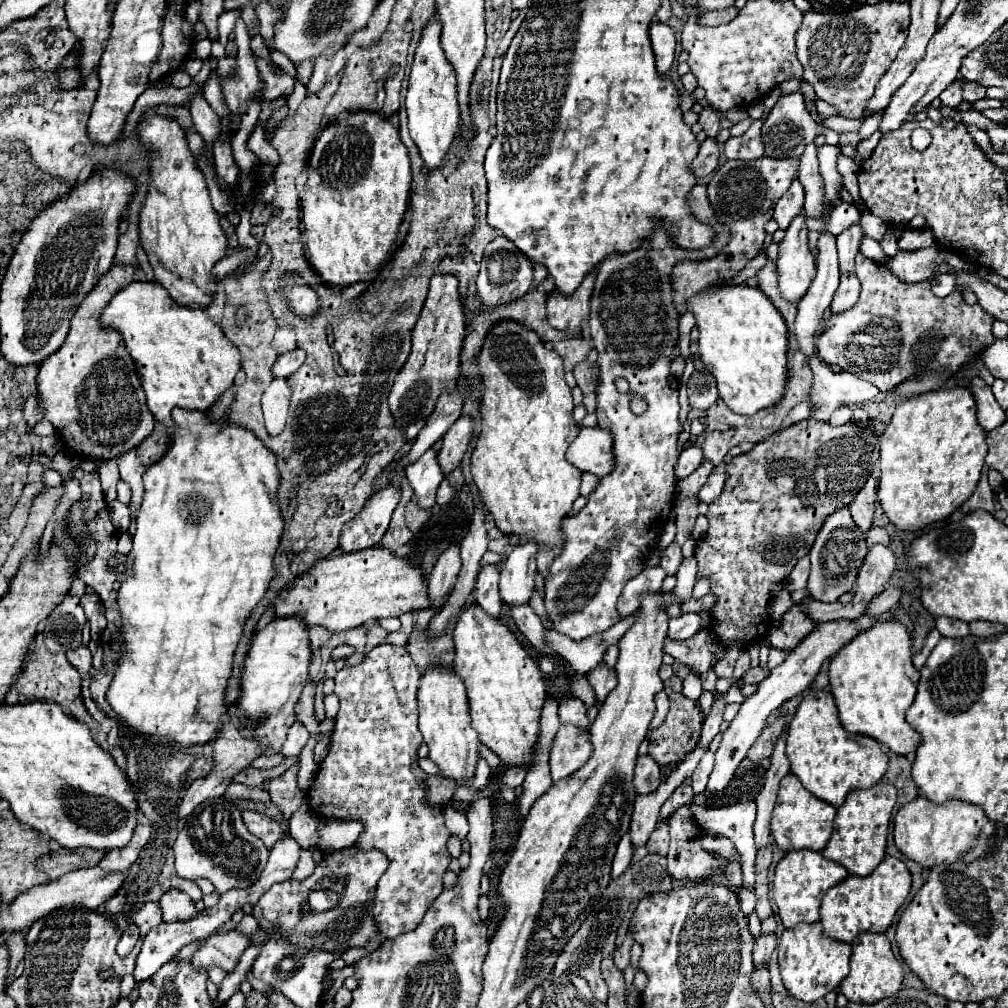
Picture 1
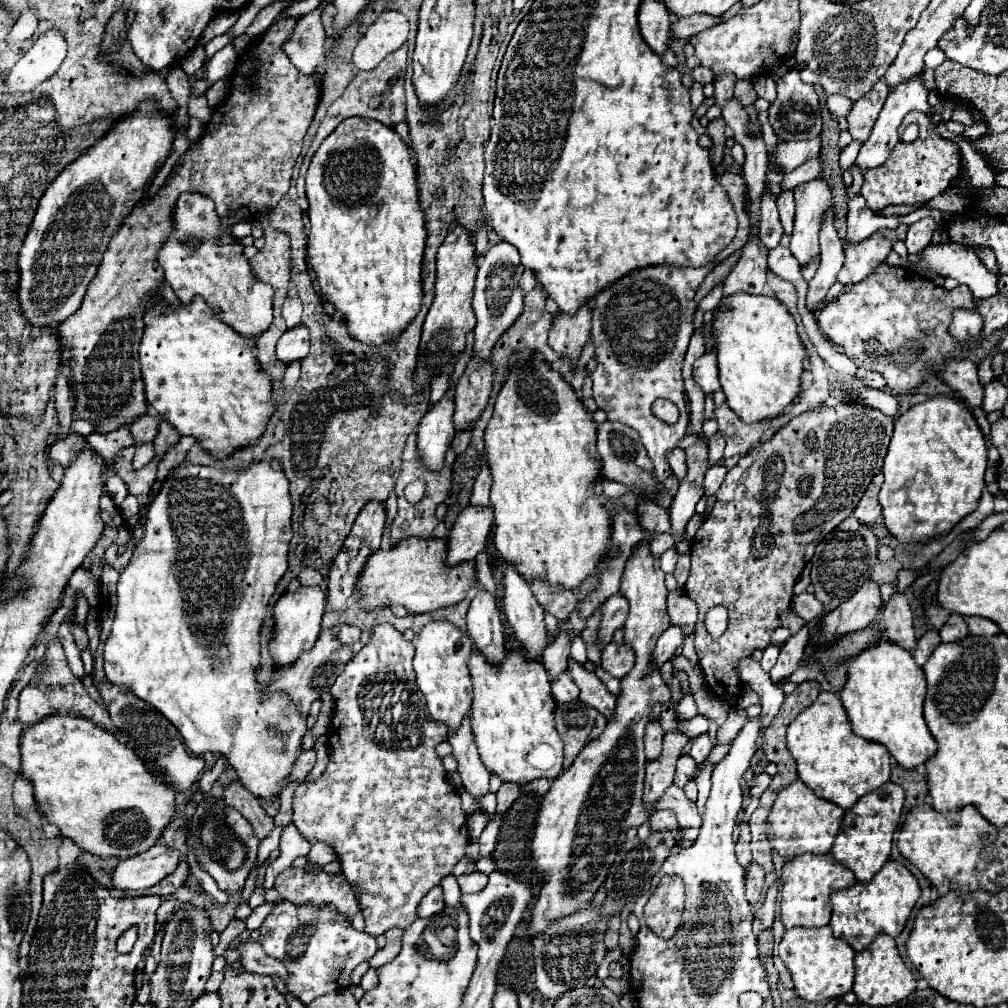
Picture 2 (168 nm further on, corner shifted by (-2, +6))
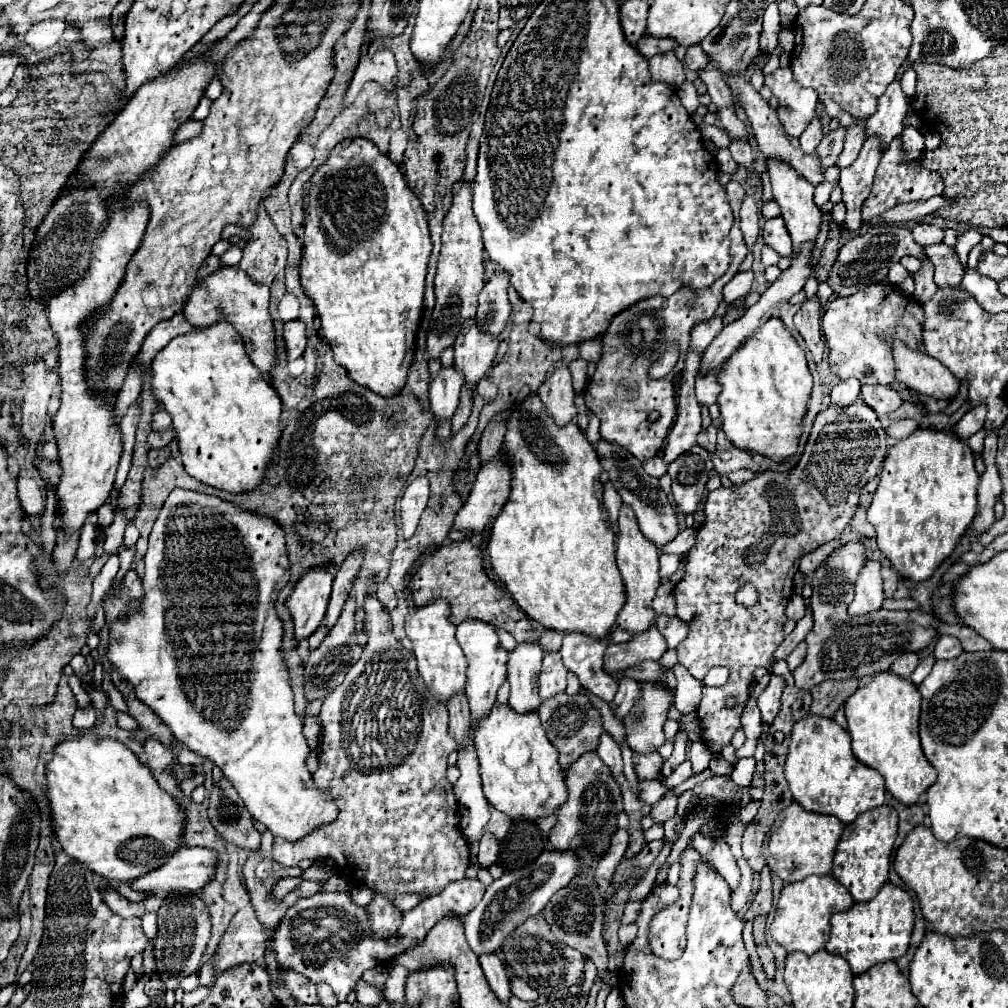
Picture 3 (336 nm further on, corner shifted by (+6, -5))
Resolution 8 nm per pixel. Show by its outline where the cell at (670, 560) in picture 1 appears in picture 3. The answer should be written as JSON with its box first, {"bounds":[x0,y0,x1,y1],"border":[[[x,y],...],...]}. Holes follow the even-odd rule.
{"bounds":[667,446,713,514],"border":[[[693,446],[685,454],[681,454],[673,464],[669,464],[667,472],[673,480],[673,496],[677,506],[685,514],[693,514],[713,472],[711,454],[701,446]]]}

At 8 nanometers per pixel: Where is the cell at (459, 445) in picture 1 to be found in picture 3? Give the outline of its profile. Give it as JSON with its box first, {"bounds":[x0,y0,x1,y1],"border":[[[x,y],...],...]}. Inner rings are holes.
{"bounds":[455,320,499,386],"border":[[[469,320],[469,324],[461,328],[455,340],[455,368],[465,374],[465,382],[469,386],[479,384],[479,380],[487,376],[493,366],[497,346],[499,340],[485,336],[485,332],[477,328],[475,320]]]}

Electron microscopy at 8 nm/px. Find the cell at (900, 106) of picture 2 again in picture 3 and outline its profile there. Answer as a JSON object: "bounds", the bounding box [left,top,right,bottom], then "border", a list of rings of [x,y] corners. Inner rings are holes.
{"bounds":[839,136,881,234],"border":[[[871,136],[863,142],[859,158],[849,168],[841,170],[839,186],[843,190],[843,202],[847,206],[845,226],[853,234],[861,232],[861,226],[863,226],[863,222],[861,222],[861,204],[871,192],[873,176],[875,176],[879,160],[881,160],[879,142],[877,142],[875,136]]]}

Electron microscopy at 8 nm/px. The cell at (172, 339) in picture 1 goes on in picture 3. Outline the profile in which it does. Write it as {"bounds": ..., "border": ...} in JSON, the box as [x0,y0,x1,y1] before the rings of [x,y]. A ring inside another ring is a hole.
{"bounds":[153,322,281,494],"border":[[[217,322],[205,330],[173,338],[153,358],[153,392],[159,404],[171,414],[183,466],[195,480],[233,494],[255,490],[281,440],[281,400],[265,376],[245,352],[243,338],[229,322]]]}

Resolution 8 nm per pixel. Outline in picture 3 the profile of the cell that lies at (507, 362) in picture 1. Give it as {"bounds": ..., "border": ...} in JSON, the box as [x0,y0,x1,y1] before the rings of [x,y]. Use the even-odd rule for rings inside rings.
{"bounds":[489,396,625,638],"border":[[[529,396],[527,400],[521,402],[521,406],[517,410],[513,410],[509,414],[507,434],[505,434],[505,440],[503,440],[503,448],[505,448],[503,456],[513,462],[513,482],[511,482],[511,496],[509,496],[503,512],[495,518],[491,540],[489,540],[489,556],[491,556],[491,564],[493,564],[495,574],[505,582],[505,586],[511,592],[513,600],[517,602],[517,606],[529,618],[537,620],[543,628],[557,630],[561,634],[581,632],[581,634],[587,634],[591,638],[605,638],[605,636],[609,636],[611,628],[617,626],[617,612],[621,610],[621,604],[625,604],[625,584],[621,584],[621,574],[617,572],[617,564],[615,564],[615,532],[611,528],[609,514],[604,510],[602,505],[604,489],[599,476],[601,476],[603,468],[599,464],[595,448],[589,444],[589,440],[577,428],[575,422],[559,428],[553,422],[553,418],[545,412],[545,408],[543,408],[543,404],[541,404],[541,400],[537,396]]]}

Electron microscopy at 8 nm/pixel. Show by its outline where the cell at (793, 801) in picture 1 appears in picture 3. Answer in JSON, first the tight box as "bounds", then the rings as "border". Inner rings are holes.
{"bounds":[765,802,843,884],"border":[[[791,802],[775,820],[775,826],[771,830],[771,840],[767,840],[769,852],[765,852],[767,866],[775,876],[779,876],[785,884],[793,884],[799,880],[805,880],[811,874],[831,874],[833,868],[833,856],[837,842],[843,832],[841,820],[835,816],[815,814],[807,812],[795,802]]]}

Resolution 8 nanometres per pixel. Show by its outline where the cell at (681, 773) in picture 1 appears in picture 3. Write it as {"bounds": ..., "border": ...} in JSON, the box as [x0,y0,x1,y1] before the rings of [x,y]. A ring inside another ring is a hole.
{"bounds":[633,752,663,780],"border":[[[633,752],[633,766],[635,766],[635,772],[639,778],[655,780],[655,778],[659,778],[659,770],[661,770],[663,762],[657,752],[651,752],[651,754]]]}

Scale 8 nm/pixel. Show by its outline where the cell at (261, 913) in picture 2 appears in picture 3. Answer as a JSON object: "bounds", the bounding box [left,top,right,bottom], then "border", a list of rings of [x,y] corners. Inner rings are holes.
{"bounds":[286,879,321,907],"border":[[[310,879],[303,880],[300,883],[300,888],[296,888],[286,895],[286,904],[290,907],[300,898],[307,898],[316,894],[319,891],[321,882]]]}

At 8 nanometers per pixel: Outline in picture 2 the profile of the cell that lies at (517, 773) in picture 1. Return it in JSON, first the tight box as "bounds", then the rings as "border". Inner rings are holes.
{"bounds":[497,783,519,813],"border":[[[503,783],[501,789],[497,791],[497,811],[499,813],[505,813],[517,797],[519,797],[519,785]]]}

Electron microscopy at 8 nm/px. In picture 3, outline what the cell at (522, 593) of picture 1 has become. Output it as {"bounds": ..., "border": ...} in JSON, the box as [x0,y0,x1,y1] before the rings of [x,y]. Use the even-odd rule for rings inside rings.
{"bounds":[509,644,541,714],"border":[[[519,644],[509,654],[509,706],[519,714],[537,712],[541,706],[541,698],[537,694],[537,680],[541,672],[541,646],[539,644]]]}

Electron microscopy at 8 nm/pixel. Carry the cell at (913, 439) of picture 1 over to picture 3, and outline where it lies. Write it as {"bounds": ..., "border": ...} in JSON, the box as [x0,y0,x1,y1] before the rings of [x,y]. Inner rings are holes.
{"bounds":[867,428,979,582],"border":[[[919,428],[909,438],[899,440],[895,446],[891,446],[889,456],[885,460],[885,468],[881,472],[879,488],[867,510],[867,520],[877,530],[879,550],[891,562],[893,570],[899,572],[899,576],[913,582],[929,580],[939,568],[939,564],[953,554],[961,536],[971,528],[979,510],[979,474],[975,472],[973,460],[973,452],[965,442],[957,440],[955,434],[937,430]]]}

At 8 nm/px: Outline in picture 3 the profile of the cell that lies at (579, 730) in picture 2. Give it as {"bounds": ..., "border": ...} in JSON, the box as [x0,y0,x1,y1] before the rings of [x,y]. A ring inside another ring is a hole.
{"bounds":[539,694,603,768],"border":[[[557,694],[551,696],[549,700],[545,700],[539,708],[539,718],[541,718],[541,726],[547,732],[547,738],[551,740],[551,744],[559,750],[559,764],[563,768],[567,768],[569,764],[573,764],[579,756],[597,750],[597,740],[603,732],[601,726],[601,714],[599,710],[589,702],[589,698],[585,694]]]}

